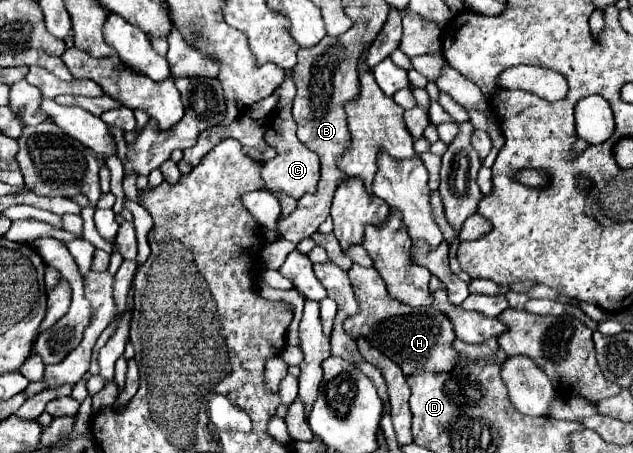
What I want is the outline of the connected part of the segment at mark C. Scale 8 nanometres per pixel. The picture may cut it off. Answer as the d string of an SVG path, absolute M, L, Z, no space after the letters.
M285 77L283 83L275 89L275 93L279 95L277 107L273 111L271 117L275 117L271 121L271 125L267 123L267 131L265 131L265 141L277 151L275 159L263 163L263 179L265 185L271 191L283 191L287 195L298 200L305 193L313 193L317 189L317 181L319 181L319 157L309 151L295 135L297 125L291 117L291 107L293 107L293 97L295 97L295 83L291 77Z

